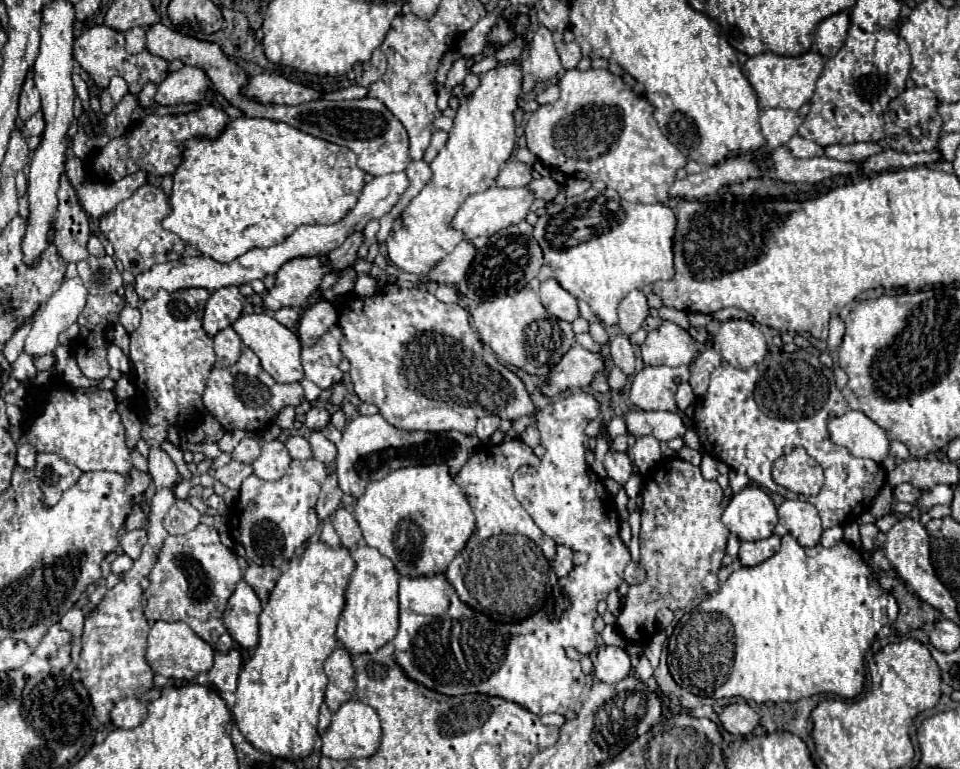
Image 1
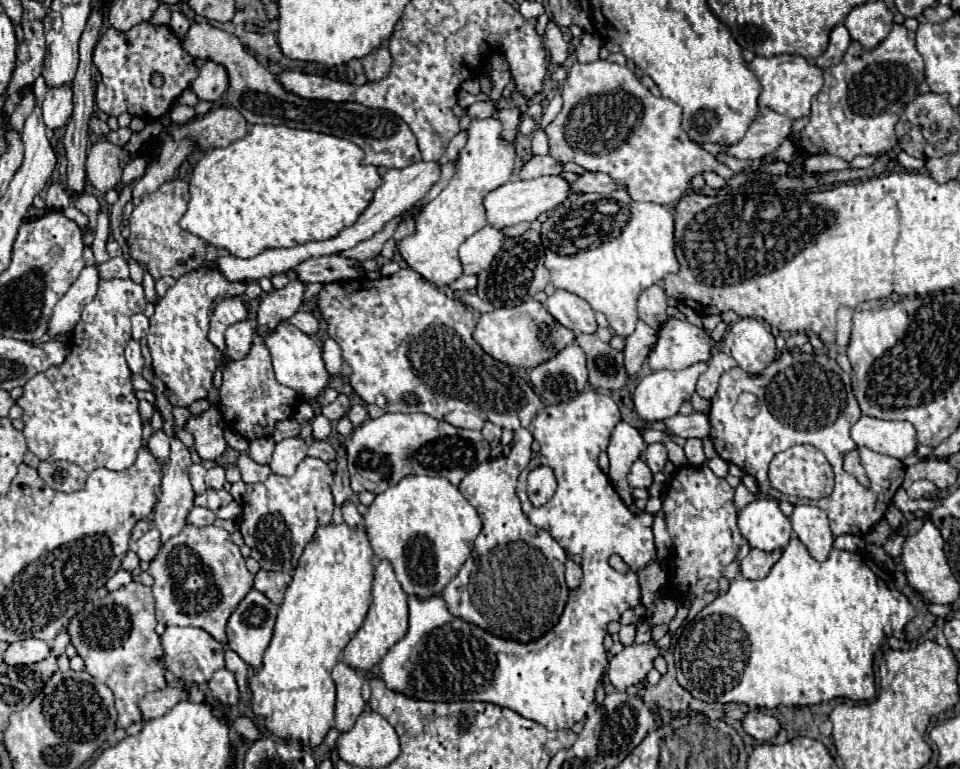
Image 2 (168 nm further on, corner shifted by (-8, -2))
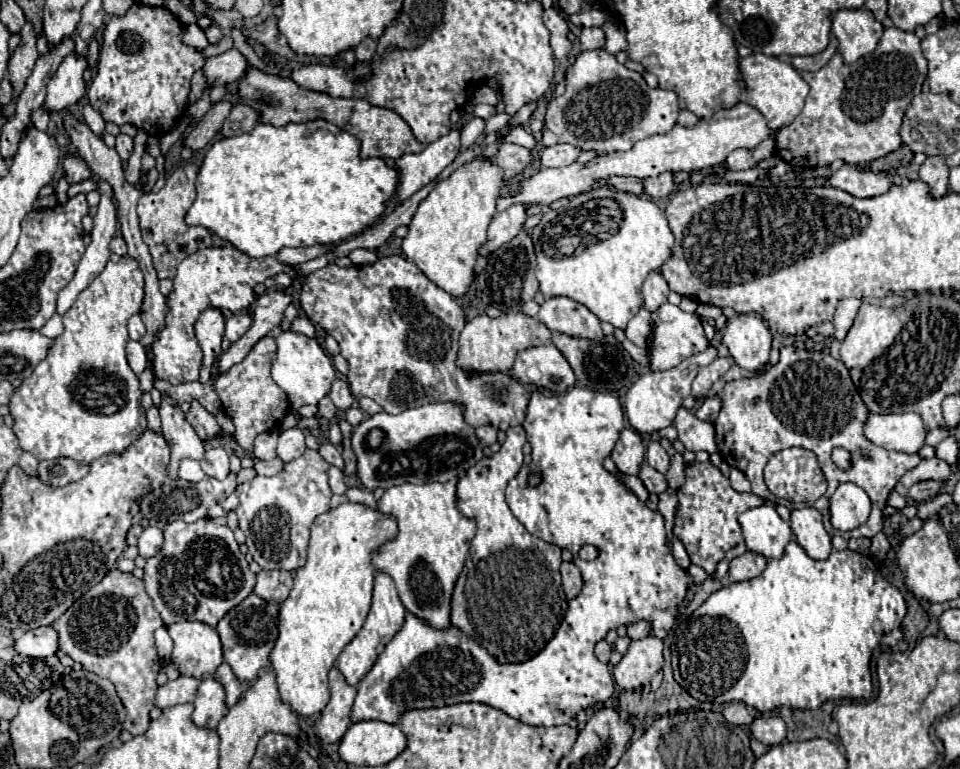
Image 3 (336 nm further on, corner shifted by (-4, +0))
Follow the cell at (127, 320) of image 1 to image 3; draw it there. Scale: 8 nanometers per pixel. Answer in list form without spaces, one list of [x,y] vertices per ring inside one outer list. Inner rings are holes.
[[[139,314],[131,316],[127,328],[129,328],[129,338],[131,338],[131,340],[139,340],[139,338],[145,334],[145,324],[141,322],[141,316],[139,316]]]

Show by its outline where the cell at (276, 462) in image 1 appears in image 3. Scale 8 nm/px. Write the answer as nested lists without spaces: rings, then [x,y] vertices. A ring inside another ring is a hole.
[[[289,428],[279,434],[277,442],[277,458],[281,458],[285,464],[299,458],[305,452],[305,436],[299,428]]]

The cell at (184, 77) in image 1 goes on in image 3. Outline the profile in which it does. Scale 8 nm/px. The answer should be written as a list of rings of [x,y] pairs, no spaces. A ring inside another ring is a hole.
[[[231,48],[219,56],[207,58],[203,74],[207,78],[207,86],[215,88],[237,82],[245,74],[245,68],[247,68],[247,58],[239,50]]]

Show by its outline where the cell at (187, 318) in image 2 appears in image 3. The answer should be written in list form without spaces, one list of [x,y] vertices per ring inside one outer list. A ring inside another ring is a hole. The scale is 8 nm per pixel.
[[[233,246],[225,248],[205,248],[191,256],[187,256],[179,266],[173,278],[173,290],[167,296],[167,316],[165,326],[157,332],[153,342],[153,372],[159,380],[167,380],[171,384],[195,382],[199,378],[203,354],[201,346],[193,334],[193,322],[197,322],[199,314],[207,308],[221,310],[243,310],[253,302],[253,286],[263,282],[265,278],[273,278],[279,272],[287,272],[293,280],[293,288],[301,290],[305,278],[297,272],[295,266],[281,264],[275,256],[259,258],[259,268],[249,268],[251,258]]]

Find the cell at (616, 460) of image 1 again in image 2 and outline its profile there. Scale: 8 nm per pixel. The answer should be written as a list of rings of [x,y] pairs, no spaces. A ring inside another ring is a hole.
[[[637,460],[627,476],[631,488],[649,488],[653,484],[653,472],[643,460]]]

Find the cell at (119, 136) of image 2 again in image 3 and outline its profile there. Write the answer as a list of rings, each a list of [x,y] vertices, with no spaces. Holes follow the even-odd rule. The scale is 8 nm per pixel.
[[[119,134],[119,136],[117,136],[117,142],[115,142],[115,150],[119,152],[121,160],[127,160],[129,154],[131,154],[131,150],[133,150],[133,140],[131,140],[131,136]]]

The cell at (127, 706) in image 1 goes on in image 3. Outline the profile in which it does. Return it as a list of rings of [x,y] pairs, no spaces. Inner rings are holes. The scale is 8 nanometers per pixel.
[[[179,676],[177,680],[167,682],[165,686],[159,686],[159,690],[157,690],[157,694],[155,694],[155,706],[163,710],[163,708],[167,708],[167,706],[193,702],[195,696],[197,696],[199,684],[201,684],[201,680],[197,680],[197,678]]]

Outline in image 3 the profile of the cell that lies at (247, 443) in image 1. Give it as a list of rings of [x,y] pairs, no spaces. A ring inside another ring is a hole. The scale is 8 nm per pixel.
[[[277,432],[259,434],[259,436],[255,438],[253,456],[255,456],[257,460],[273,460],[273,458],[277,456],[275,448],[277,448]]]

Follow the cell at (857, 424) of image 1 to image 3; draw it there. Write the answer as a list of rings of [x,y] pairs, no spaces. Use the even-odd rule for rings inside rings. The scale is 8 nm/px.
[[[869,414],[865,438],[885,450],[915,454],[923,446],[925,428],[919,414]]]

